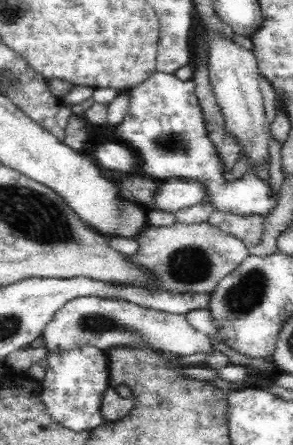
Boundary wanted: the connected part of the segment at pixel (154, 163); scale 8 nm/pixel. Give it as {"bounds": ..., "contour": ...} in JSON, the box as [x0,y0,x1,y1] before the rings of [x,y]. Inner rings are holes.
{"bounds":[115,71,277,216],"contour":[[[155,71],[143,84],[130,90],[129,111],[125,119],[117,126],[115,133],[121,143],[125,143],[133,153],[139,155],[139,159],[145,163],[141,167],[143,175],[149,175],[160,181],[169,180],[171,177],[194,177],[196,181],[204,183],[206,196],[203,202],[210,201],[214,209],[219,212],[236,213],[239,216],[269,215],[269,211],[275,207],[277,199],[271,197],[271,187],[263,183],[253,173],[244,173],[239,178],[229,178],[223,173],[224,167],[220,161],[219,154],[213,142],[207,138],[205,124],[203,124],[203,113],[199,108],[198,97],[195,93],[195,85],[192,80],[181,81],[171,73]]]}

